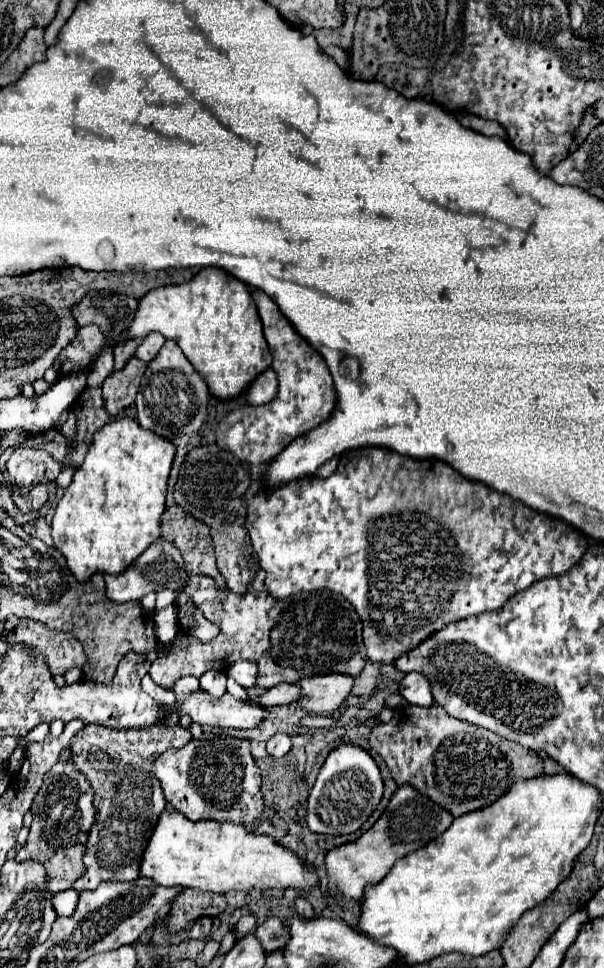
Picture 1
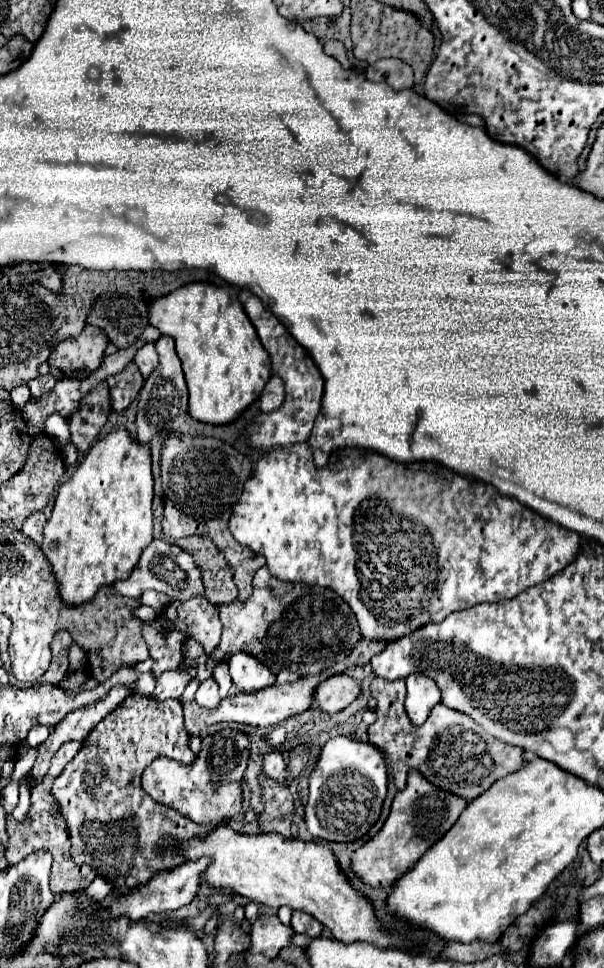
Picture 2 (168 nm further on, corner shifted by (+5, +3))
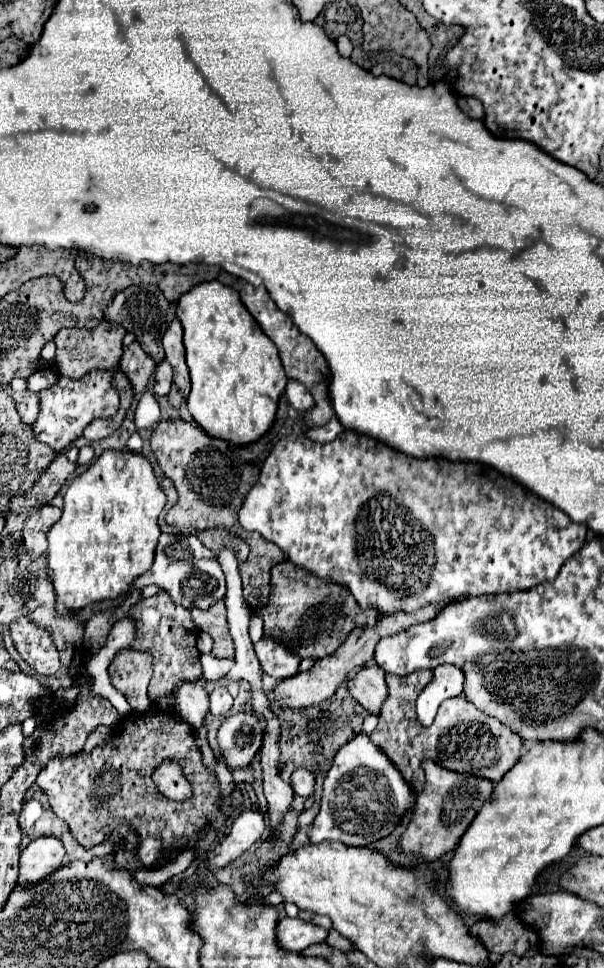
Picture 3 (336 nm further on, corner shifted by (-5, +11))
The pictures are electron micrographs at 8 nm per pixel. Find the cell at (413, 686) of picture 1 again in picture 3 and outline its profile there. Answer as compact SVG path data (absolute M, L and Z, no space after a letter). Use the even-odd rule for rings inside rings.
M439 665L433 673L435 673L433 681L417 697L417 717L423 727L431 725L439 705L445 699L463 693L463 683L465 683L463 671L455 665Z

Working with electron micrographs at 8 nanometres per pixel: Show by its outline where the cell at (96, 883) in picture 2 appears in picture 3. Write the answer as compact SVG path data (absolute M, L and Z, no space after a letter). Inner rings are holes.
M188 848L183 850L172 862L168 862L158 869L139 869L139 871L133 871L133 875L139 883L163 885L165 881L169 881L187 869L196 858L196 851Z

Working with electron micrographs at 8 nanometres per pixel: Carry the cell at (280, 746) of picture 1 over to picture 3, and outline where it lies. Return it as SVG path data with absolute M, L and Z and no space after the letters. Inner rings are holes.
M297 769L293 775L291 775L291 785L293 785L293 791L297 795L301 795L303 799L313 799L313 793L315 793L315 777L313 773L305 771L305 769Z

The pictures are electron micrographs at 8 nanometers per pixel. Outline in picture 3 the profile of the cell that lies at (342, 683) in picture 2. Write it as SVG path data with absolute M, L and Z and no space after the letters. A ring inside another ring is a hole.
M377 665L363 667L351 681L349 681L351 697L367 709L367 713L377 715L383 701L387 699L387 683L385 683L385 671Z

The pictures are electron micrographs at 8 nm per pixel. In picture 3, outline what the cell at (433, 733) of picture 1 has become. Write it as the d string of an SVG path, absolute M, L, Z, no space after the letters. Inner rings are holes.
M431 670L416 671L405 677L387 675L389 697L381 707L379 723L371 733L371 741L391 759L391 763L399 769L409 787L419 793L425 784L425 774L421 767L423 759L433 759L441 767L457 773L477 775L499 783L521 755L521 737L503 723L499 723L495 717L479 711L465 697L443 701L435 721L429 727L423 727L415 715L415 699L432 677Z

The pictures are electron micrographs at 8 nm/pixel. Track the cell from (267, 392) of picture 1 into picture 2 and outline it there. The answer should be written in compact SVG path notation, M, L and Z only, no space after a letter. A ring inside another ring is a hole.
M271 375L265 389L261 391L259 395L259 407L263 413L271 413L273 409L281 407L281 401L285 397L285 387L283 387L283 381L281 377L277 375Z

